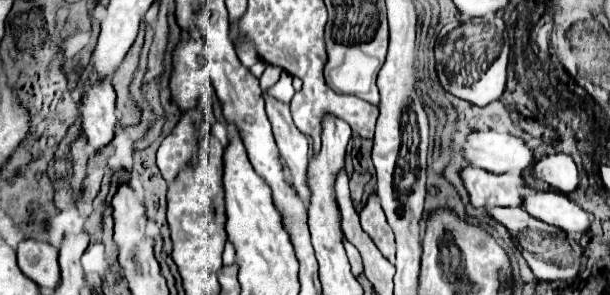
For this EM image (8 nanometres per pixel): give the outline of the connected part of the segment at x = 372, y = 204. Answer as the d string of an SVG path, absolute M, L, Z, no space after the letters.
M377 192L369 194L369 198L367 198L363 210L359 212L359 216L361 216L363 230L371 236L371 240L381 250L381 254L391 264L395 264L395 234L393 234L391 226L387 224L387 218L385 218L385 214L381 210Z

